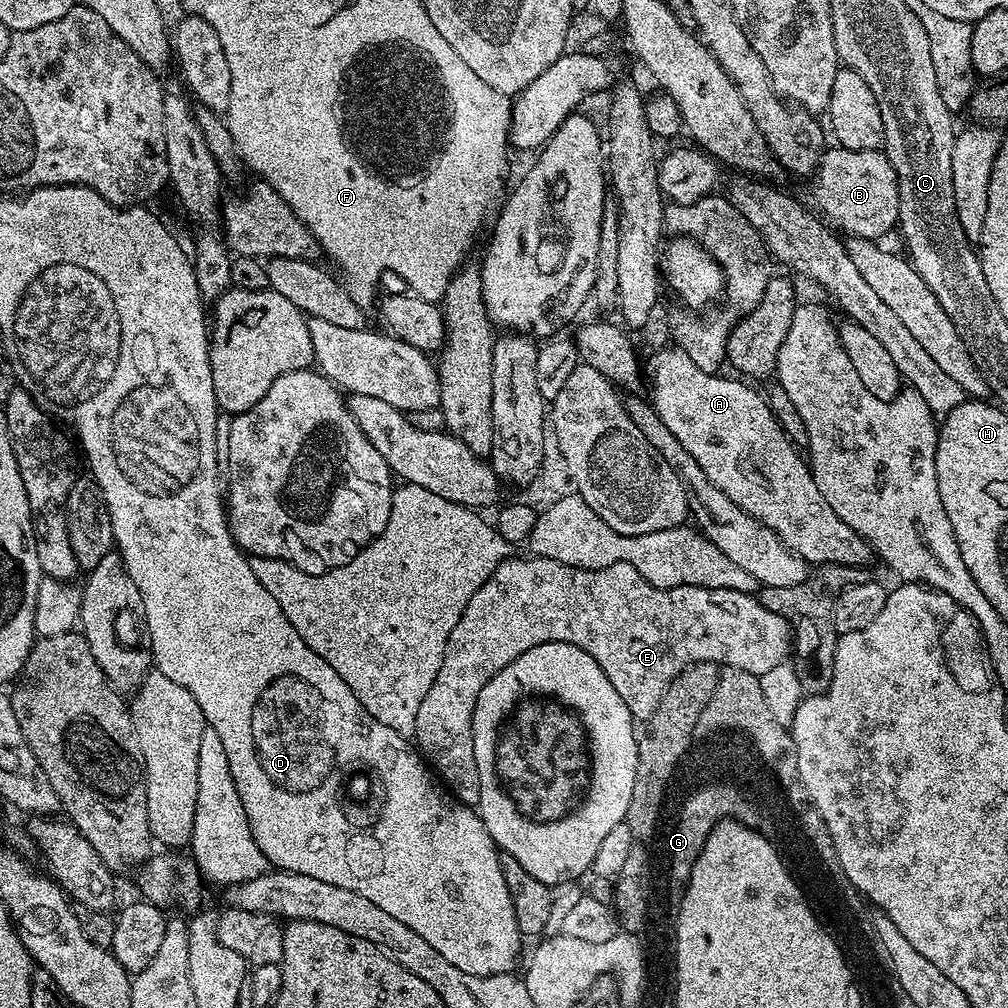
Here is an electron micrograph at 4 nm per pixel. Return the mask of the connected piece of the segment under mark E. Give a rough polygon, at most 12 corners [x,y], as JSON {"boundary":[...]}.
{"boundary":[[513,555],[466,602],[414,718],[479,805],[472,715],[518,654],[570,642],[633,721],[679,672],[754,676],[794,632],[751,592]]}

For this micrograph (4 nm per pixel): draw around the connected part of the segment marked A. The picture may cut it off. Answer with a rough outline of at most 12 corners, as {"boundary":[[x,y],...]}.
{"boundary":[[648,360],[663,425],[809,565],[872,547],[822,498],[751,383]]}

